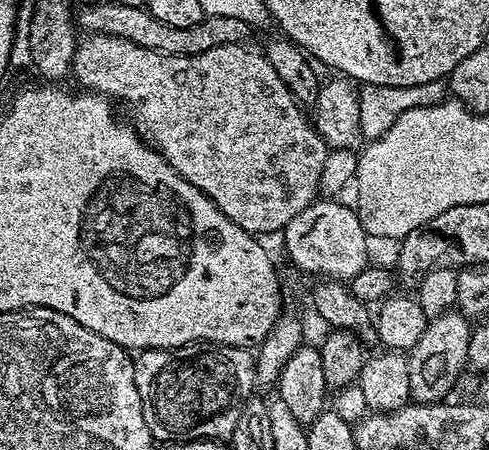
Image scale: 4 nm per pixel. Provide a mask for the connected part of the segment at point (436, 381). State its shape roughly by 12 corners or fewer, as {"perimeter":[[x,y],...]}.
{"perimeter":[[448,311],[407,355],[411,399],[446,400],[472,324]]}

